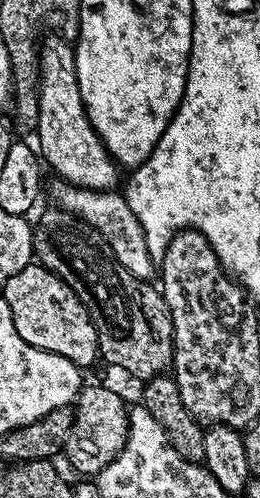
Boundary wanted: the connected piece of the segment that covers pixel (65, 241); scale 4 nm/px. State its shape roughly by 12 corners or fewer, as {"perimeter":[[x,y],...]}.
{"perimeter":[[53,204],[34,258],[84,304],[101,361],[145,380],[174,361],[161,289]]}

